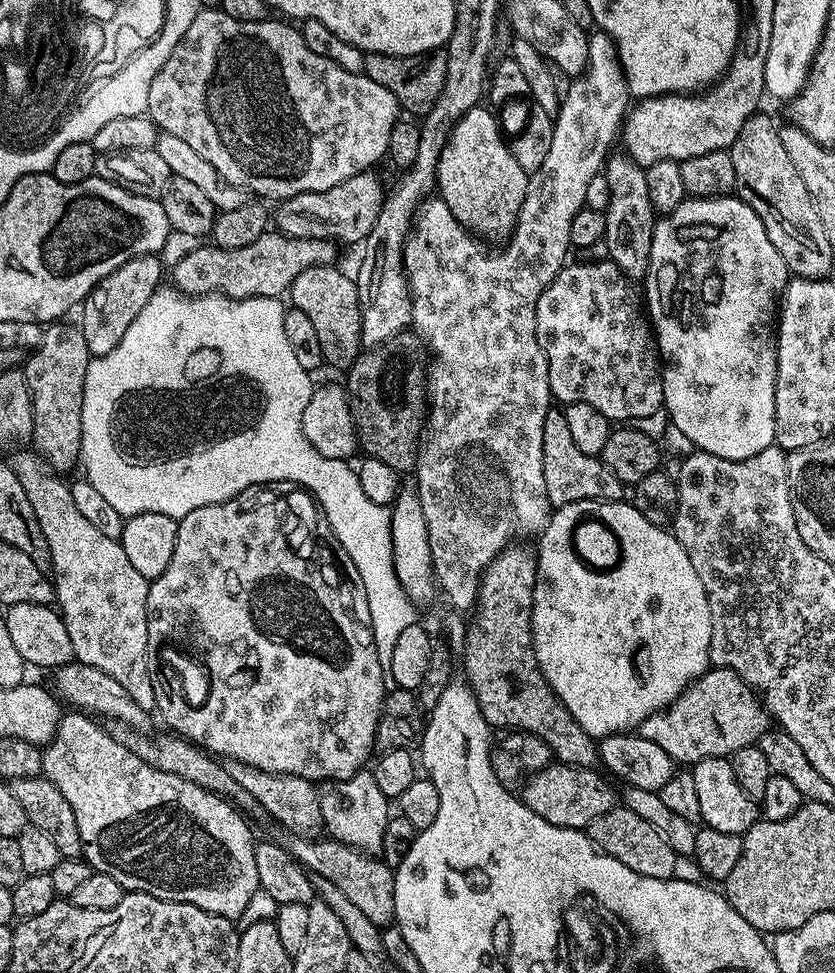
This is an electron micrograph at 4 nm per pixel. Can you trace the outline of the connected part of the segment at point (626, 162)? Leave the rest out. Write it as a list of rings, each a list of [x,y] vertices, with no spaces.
[[[622,150],[621,152],[613,151],[609,155],[602,174],[610,189],[610,202],[607,204],[606,211],[603,212],[606,218],[603,239],[607,250],[605,253],[632,278],[642,278],[647,275],[650,242],[656,221],[656,212],[650,202],[645,174],[646,170],[636,163],[630,154]]]

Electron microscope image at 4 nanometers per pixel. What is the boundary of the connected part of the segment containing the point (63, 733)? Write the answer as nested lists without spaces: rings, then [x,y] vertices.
[[[72,710],[69,716],[68,713],[61,715],[56,733],[52,735],[52,739],[48,741],[42,752],[42,775],[44,779],[54,782],[54,786],[58,786],[58,790],[62,790],[62,798],[66,798],[66,802],[70,802],[70,806],[74,810],[74,822],[78,822],[80,850],[83,859],[87,860],[93,872],[110,874],[110,878],[114,878],[114,882],[121,884],[127,891],[154,894],[154,898],[166,898],[170,902],[186,902],[198,906],[210,914],[218,914],[233,922],[239,921],[244,916],[246,906],[250,906],[250,898],[254,898],[254,894],[260,887],[258,868],[254,866],[253,829],[250,827],[249,821],[224,797],[215,796],[213,792],[194,782],[186,782],[186,778],[178,778],[178,774],[166,774],[166,770],[158,770],[154,766],[142,762],[142,758],[138,758],[138,754],[130,754],[130,750],[126,750],[126,746],[122,746],[122,742],[114,739],[108,733],[107,728],[101,726],[95,719],[93,719],[94,721],[87,720],[82,713],[76,711],[80,710]]]

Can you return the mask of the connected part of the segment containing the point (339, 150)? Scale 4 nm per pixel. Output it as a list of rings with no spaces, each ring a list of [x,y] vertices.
[[[204,8],[196,15],[194,22],[188,24],[188,29],[184,37],[178,42],[178,46],[172,50],[172,53],[164,57],[164,65],[162,70],[158,70],[154,74],[154,78],[148,82],[148,111],[146,113],[149,120],[156,125],[160,132],[169,132],[174,134],[174,138],[182,138],[182,142],[186,142],[190,146],[190,150],[194,150],[194,154],[198,154],[198,158],[202,158],[210,164],[225,183],[235,188],[244,189],[245,193],[254,195],[256,198],[263,198],[265,201],[279,202],[281,200],[289,200],[292,196],[298,194],[306,194],[307,192],[321,192],[322,190],[330,190],[334,186],[338,186],[342,182],[346,182],[350,178],[354,178],[360,172],[368,172],[381,159],[382,161],[388,155],[388,143],[390,142],[390,130],[396,124],[398,117],[401,115],[402,109],[397,104],[394,94],[390,94],[384,86],[378,86],[378,82],[374,82],[368,76],[350,70],[342,70],[342,66],[338,66],[338,62],[330,62],[330,58],[322,58],[322,54],[314,54],[314,50],[310,50],[310,46],[306,46],[304,36],[300,33],[299,27],[293,26],[291,23],[285,22],[280,18],[269,18],[259,20],[258,22],[238,22],[238,18],[230,18],[230,14],[220,11],[219,8]]]

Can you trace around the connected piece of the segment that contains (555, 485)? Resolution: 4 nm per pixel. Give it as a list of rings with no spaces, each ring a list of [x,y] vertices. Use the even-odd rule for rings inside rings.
[[[559,407],[548,409],[546,422],[542,422],[542,470],[546,474],[546,492],[554,506],[573,504],[583,500],[620,502],[625,499],[626,485],[604,465],[603,459],[582,454],[570,435],[570,422]]]

